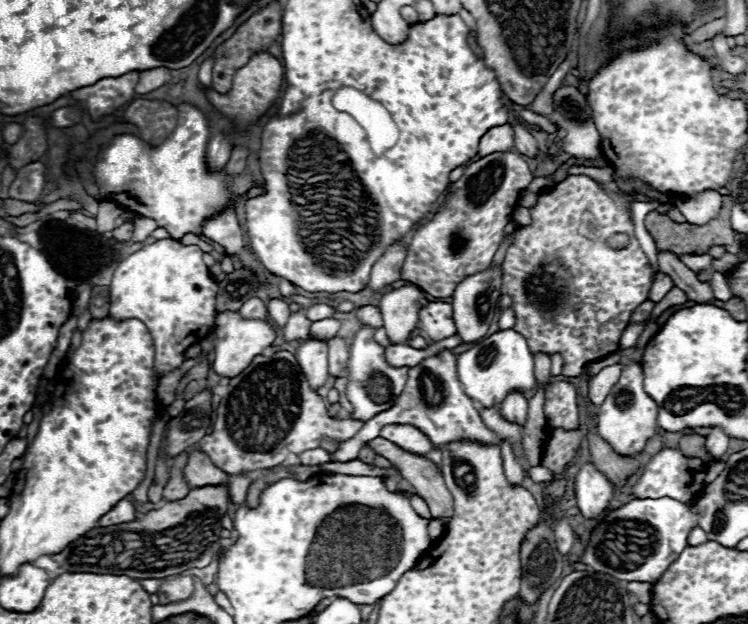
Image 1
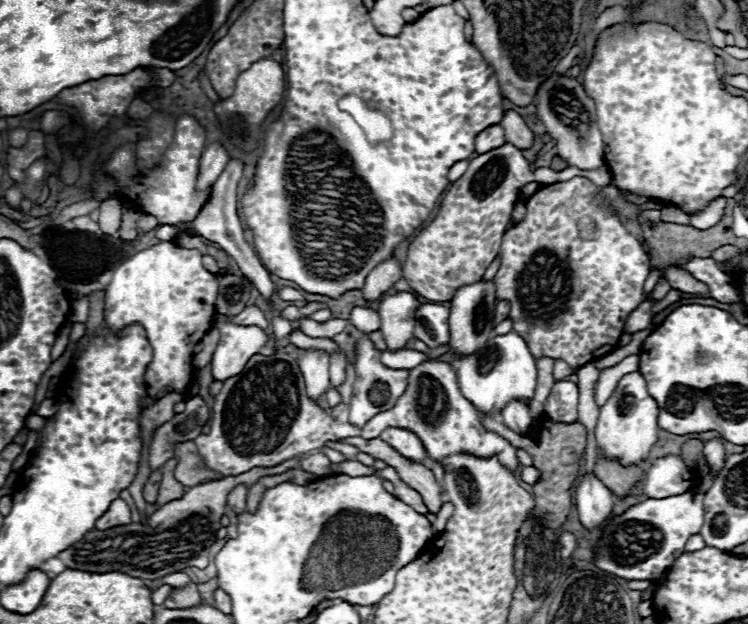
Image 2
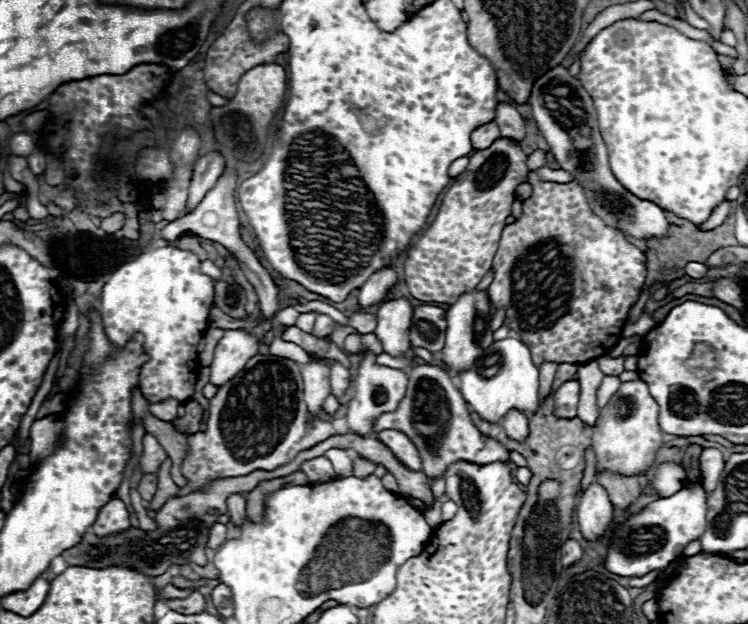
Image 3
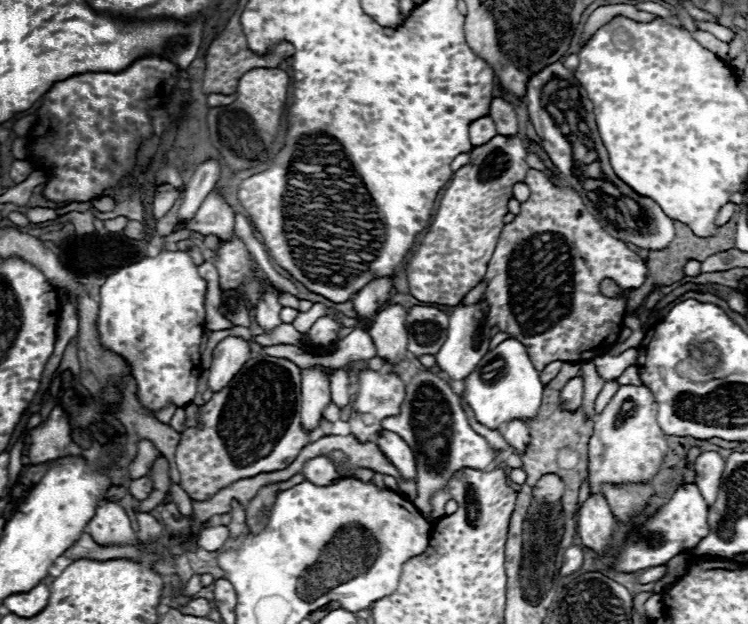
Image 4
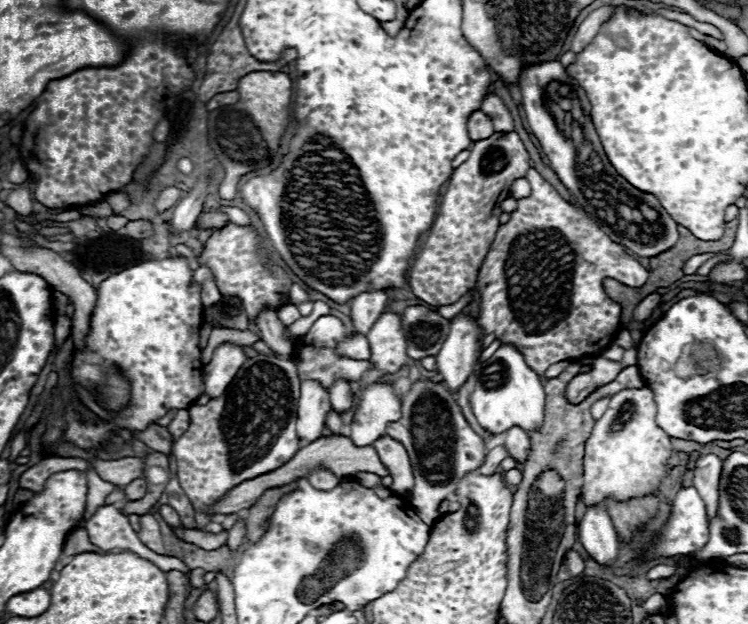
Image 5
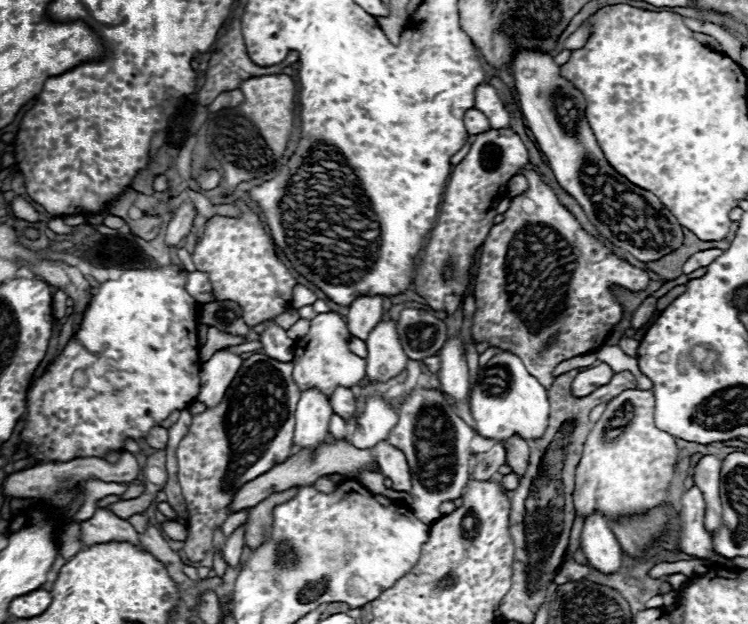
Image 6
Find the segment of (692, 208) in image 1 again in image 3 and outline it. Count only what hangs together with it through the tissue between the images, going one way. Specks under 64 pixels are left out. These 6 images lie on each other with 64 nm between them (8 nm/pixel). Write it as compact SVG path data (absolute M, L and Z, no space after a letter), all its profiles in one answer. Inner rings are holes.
M724 200L724 202L720 202L714 210L712 210L712 214L708 216L708 220L702 224L702 228L706 228L706 230L712 230L714 226L720 226L724 220L726 220L726 216L730 214L730 202L728 200Z

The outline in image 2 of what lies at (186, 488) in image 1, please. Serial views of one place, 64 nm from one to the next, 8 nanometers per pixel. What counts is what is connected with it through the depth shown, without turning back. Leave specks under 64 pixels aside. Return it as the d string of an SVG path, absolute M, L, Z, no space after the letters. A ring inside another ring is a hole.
M172 458L170 462L166 462L166 464L162 466L162 484L160 484L158 500L156 500L156 504L160 504L160 506L166 504L166 502L170 502L170 500L182 498L184 492L186 492L186 488L174 478L174 468L176 468L176 464L178 464L178 460Z

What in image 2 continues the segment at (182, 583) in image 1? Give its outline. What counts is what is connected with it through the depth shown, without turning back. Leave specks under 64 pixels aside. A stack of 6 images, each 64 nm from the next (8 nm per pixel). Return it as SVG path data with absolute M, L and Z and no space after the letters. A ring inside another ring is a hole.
M190 582L184 588L174 588L172 594L164 600L166 608L182 608L182 606L194 606L198 604L202 598L198 594L198 586L194 582Z

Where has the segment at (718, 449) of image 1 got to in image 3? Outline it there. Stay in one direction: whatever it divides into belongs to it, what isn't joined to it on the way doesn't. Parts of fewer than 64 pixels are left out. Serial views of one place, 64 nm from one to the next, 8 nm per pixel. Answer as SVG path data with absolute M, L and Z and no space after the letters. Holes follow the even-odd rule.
M704 448L700 454L700 468L702 468L702 476L704 476L704 490L706 490L706 494L710 494L710 490L714 490L720 474L724 470L722 452L718 448Z

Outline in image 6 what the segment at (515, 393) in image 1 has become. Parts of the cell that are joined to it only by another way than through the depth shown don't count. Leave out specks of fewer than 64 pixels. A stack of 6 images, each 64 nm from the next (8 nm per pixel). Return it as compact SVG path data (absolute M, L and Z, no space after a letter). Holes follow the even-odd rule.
M514 434L510 436L506 442L504 442L504 448L508 452L508 464L512 466L512 470L518 474L518 476L524 476L526 472L526 466L528 466L528 458L530 458L530 448L528 448L528 442Z

